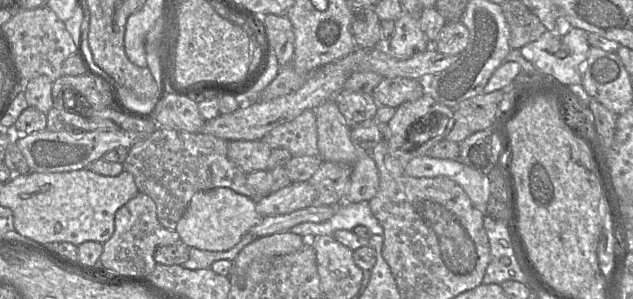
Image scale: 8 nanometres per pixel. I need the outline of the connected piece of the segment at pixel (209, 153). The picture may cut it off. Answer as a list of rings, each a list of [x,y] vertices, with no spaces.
[[[157,127],[151,135],[141,139],[129,149],[123,168],[133,175],[139,192],[150,196],[155,202],[157,218],[162,226],[176,230],[178,221],[196,192],[226,187],[252,198],[255,202],[264,196],[252,190],[247,183],[247,174],[228,158],[228,143],[227,140],[203,132],[190,133],[185,130]]]

